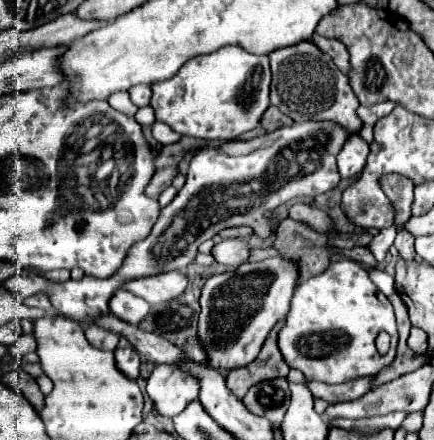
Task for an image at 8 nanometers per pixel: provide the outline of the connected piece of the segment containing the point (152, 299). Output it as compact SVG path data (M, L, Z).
M181 271L159 273L153 277L135 279L123 285L123 289L131 291L137 297L143 297L151 305L177 299L179 295L183 295L185 287L187 287L187 275Z

